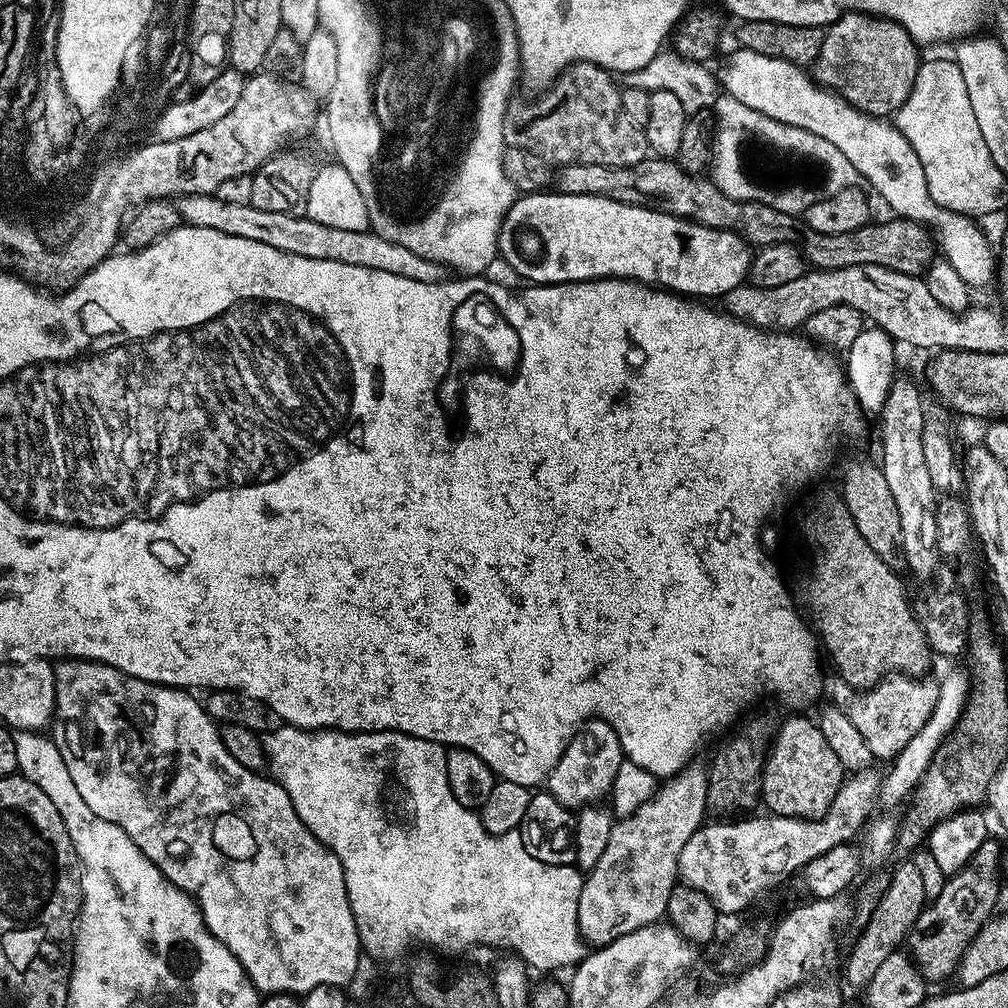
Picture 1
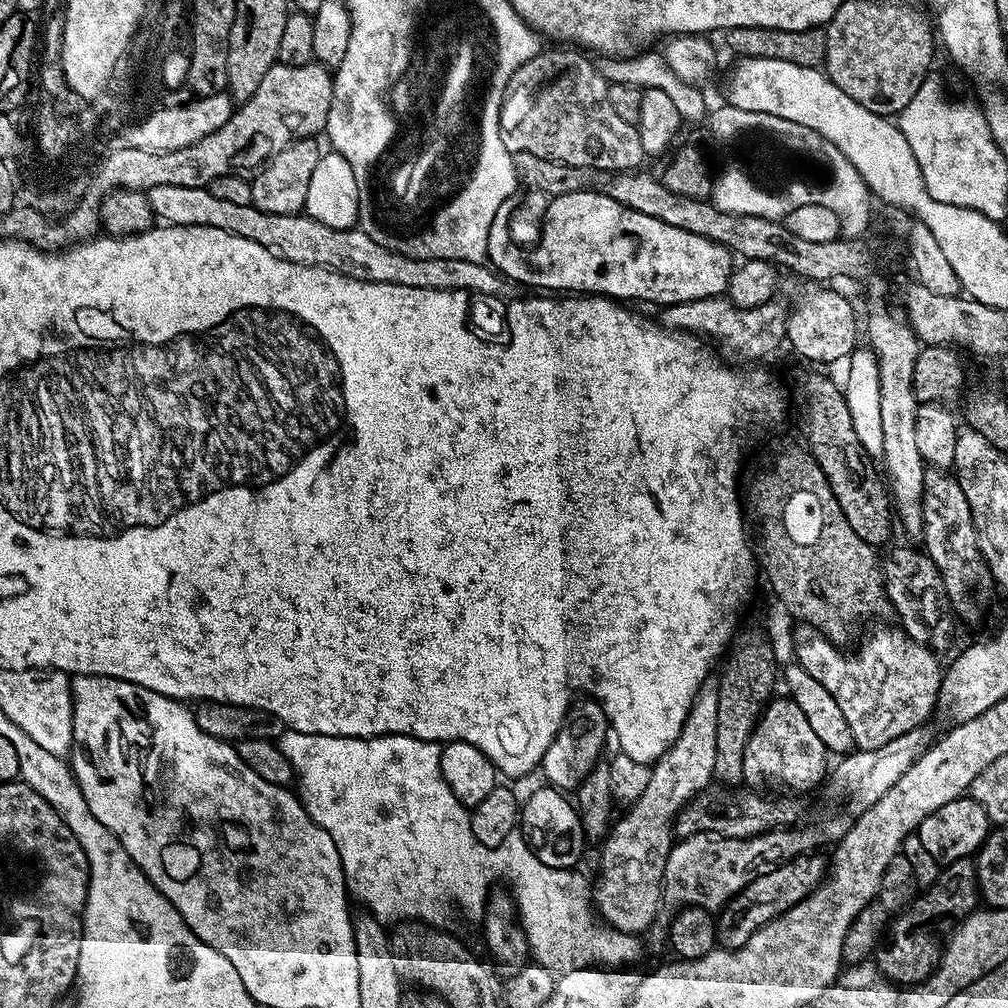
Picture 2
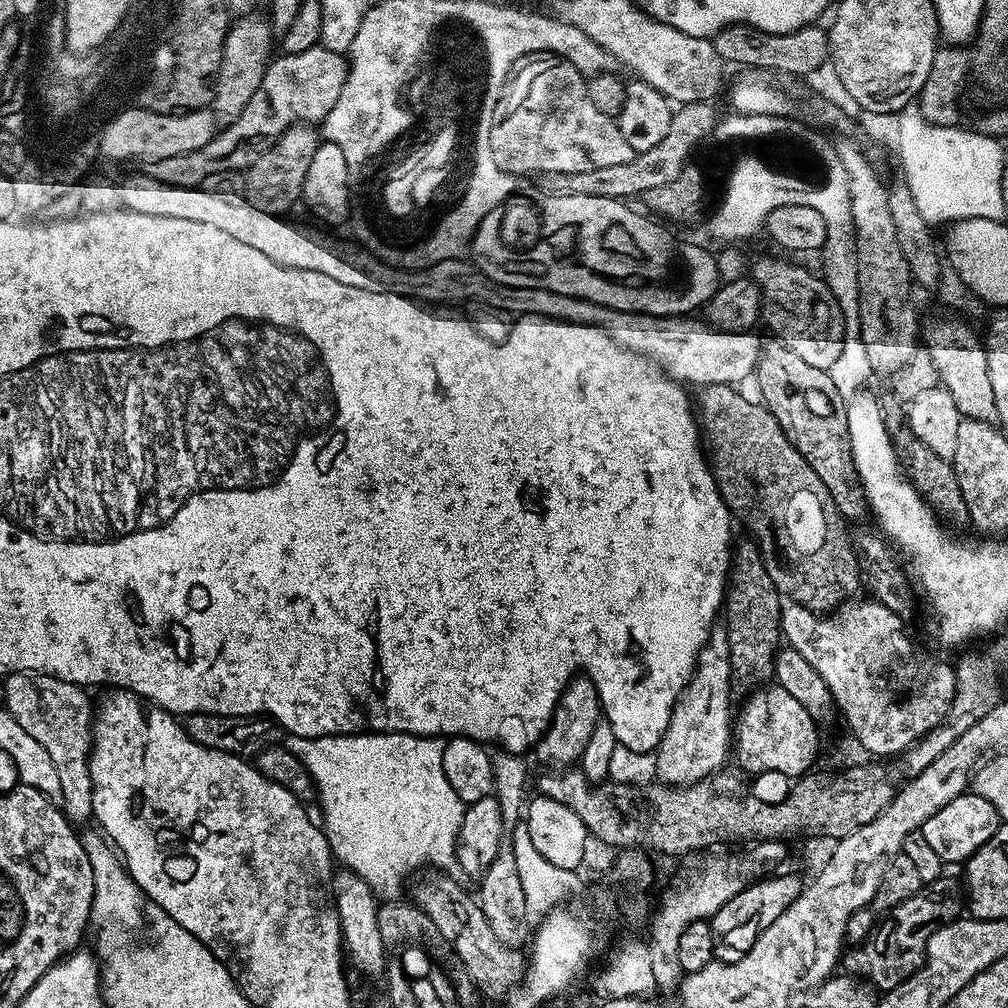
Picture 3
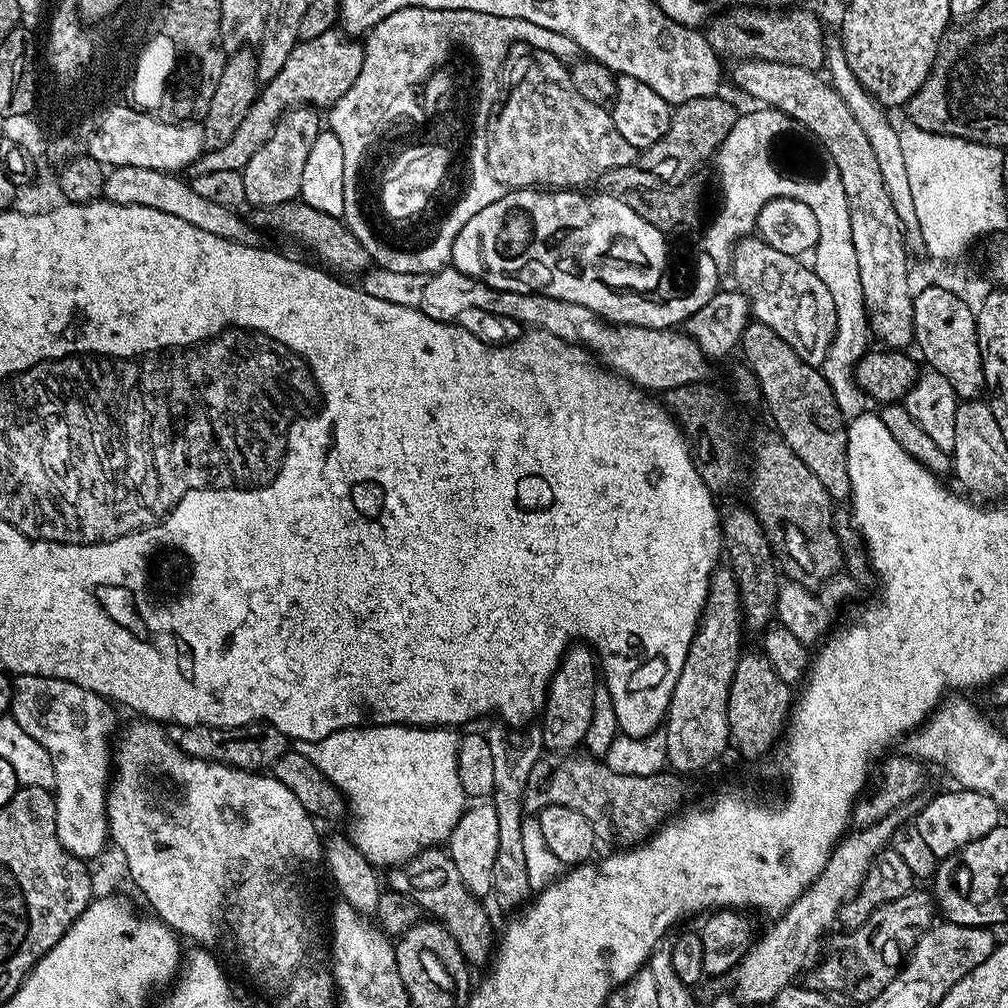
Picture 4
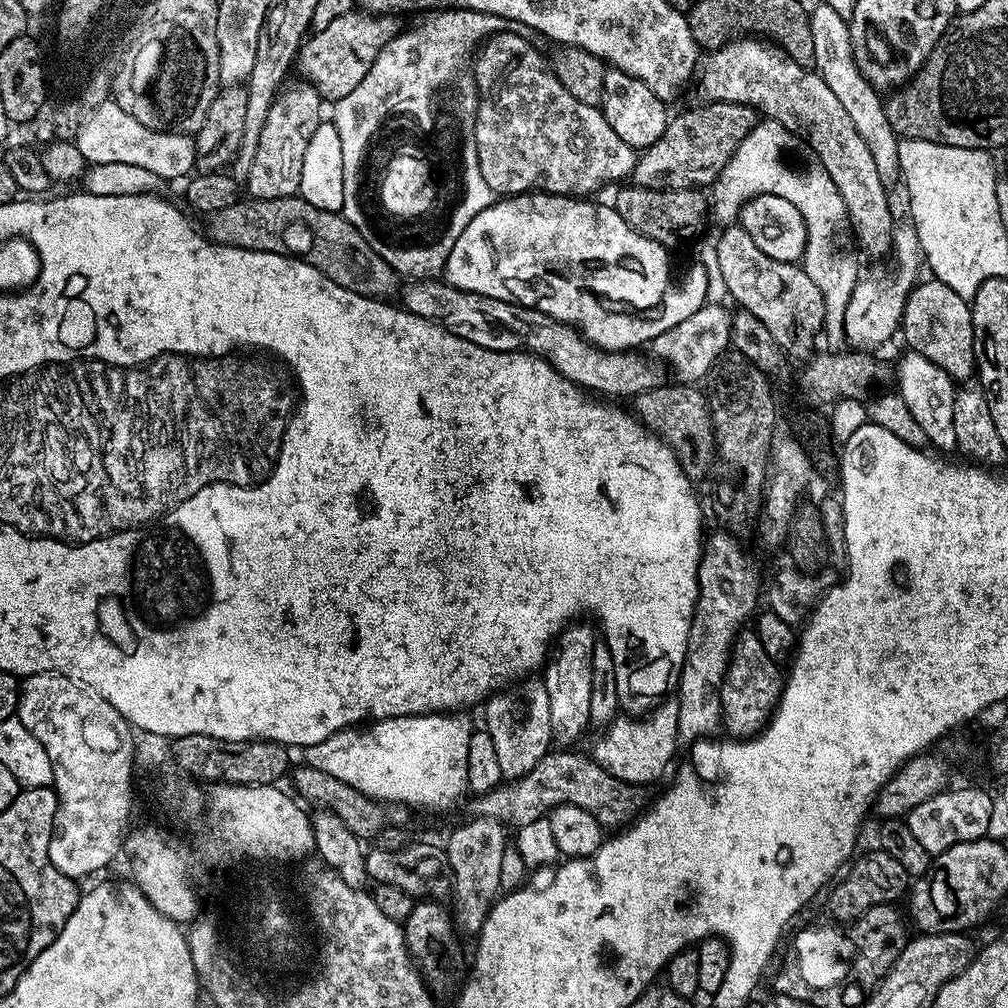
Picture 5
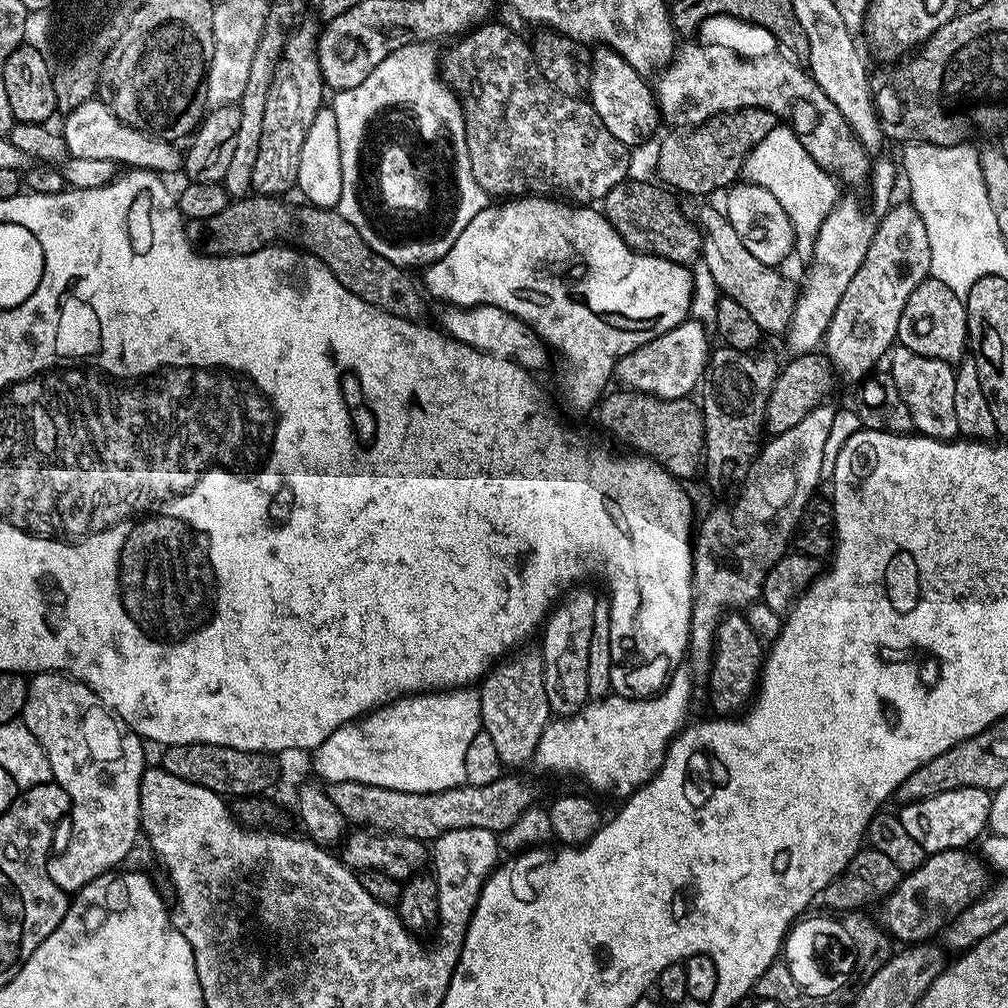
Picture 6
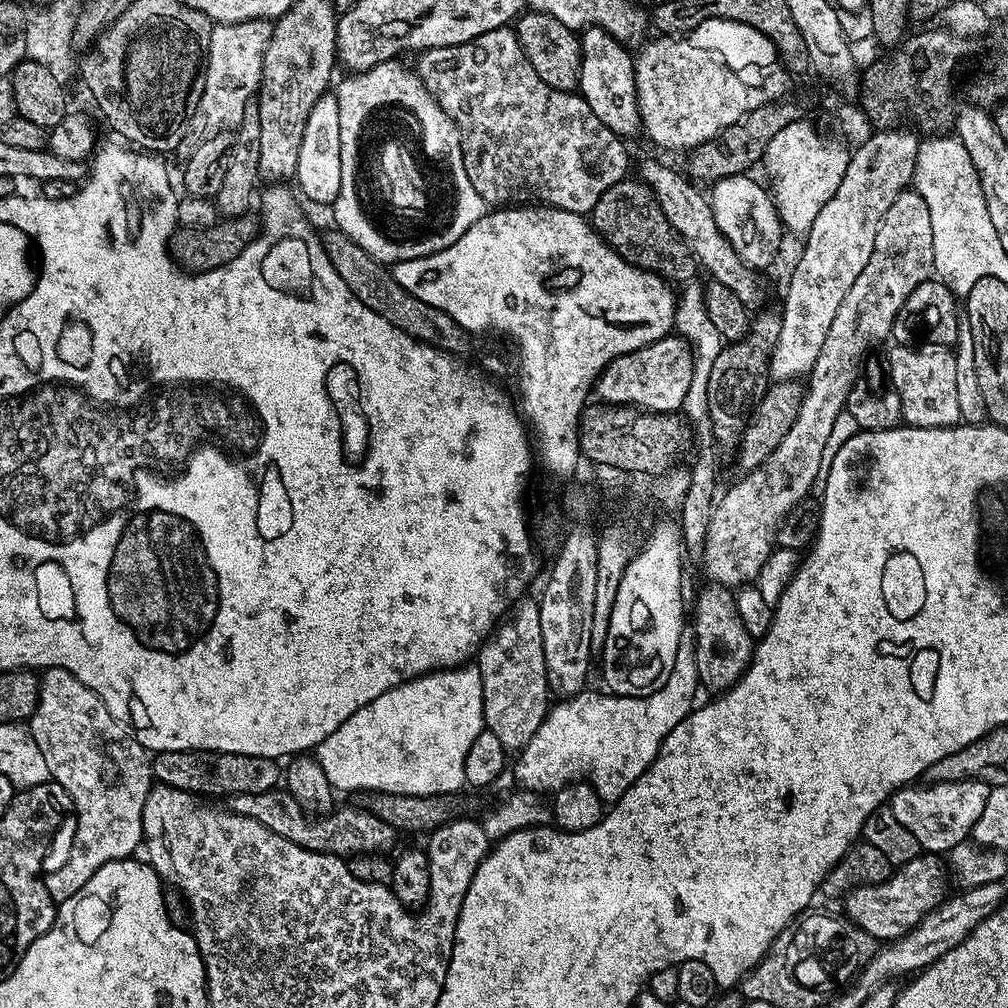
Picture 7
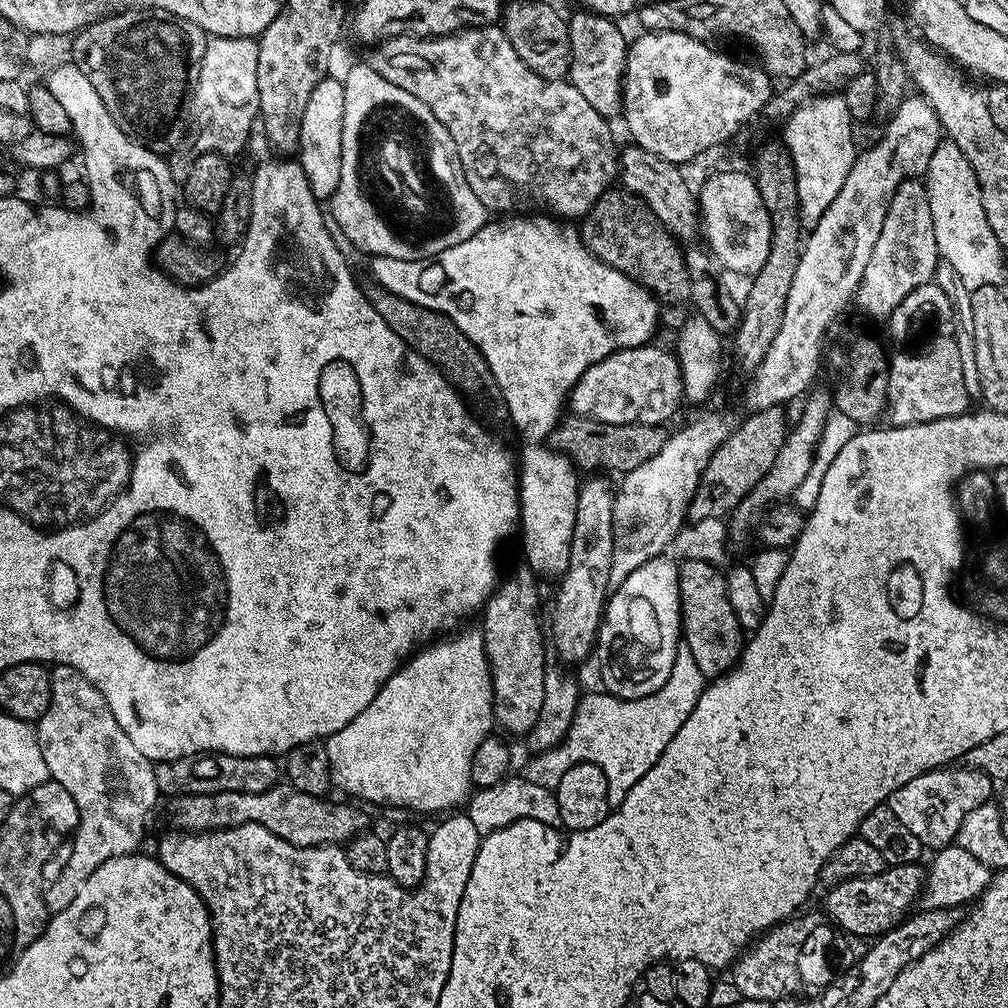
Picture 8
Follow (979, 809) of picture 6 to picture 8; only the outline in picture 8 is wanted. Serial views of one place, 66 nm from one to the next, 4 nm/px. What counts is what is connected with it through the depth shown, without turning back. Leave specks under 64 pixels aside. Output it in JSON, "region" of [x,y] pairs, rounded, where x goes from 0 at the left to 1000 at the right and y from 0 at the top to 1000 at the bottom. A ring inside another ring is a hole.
{"region":[[[938,760],[928,762],[925,766],[917,766],[911,772],[899,776],[899,780],[891,780],[891,784],[887,784],[887,788],[879,795],[879,801],[887,804],[887,812],[891,812],[891,815],[895,815],[895,819],[899,819],[899,823],[903,823],[903,827],[907,827],[907,831],[911,831],[918,842],[939,841],[947,834],[948,825],[958,812],[958,808],[962,808],[962,804],[970,804],[970,800],[979,798],[985,793],[986,775],[984,771],[972,766],[969,762],[950,761],[952,762]]]}

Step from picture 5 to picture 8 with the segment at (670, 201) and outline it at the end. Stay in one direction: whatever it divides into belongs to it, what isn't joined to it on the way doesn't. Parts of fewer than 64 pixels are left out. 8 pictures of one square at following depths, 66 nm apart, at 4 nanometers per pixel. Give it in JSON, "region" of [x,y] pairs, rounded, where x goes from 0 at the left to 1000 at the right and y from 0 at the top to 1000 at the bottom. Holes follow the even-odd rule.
{"region":[[[598,190],[593,200],[589,200],[589,204],[574,219],[573,229],[575,239],[583,245],[583,249],[642,286],[656,303],[675,302],[678,298],[680,301],[686,295],[676,243],[660,228],[657,220],[653,220],[645,204],[627,190]]]}

